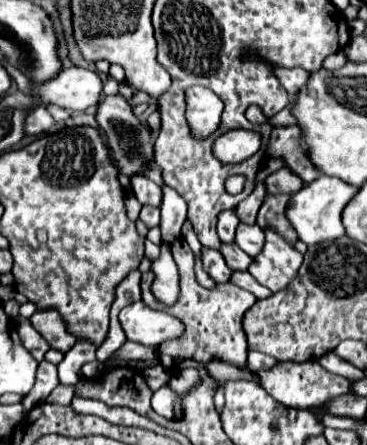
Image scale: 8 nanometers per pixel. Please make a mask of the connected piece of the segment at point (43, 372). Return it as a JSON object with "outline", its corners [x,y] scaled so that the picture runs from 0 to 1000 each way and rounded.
{"outline":[[[109,811],[104,825],[104,843],[98,843],[98,865],[87,870],[87,879],[65,892],[65,919],[82,924],[87,915],[109,910],[125,901],[125,892],[136,888],[136,879],[158,865],[158,843],[153,843],[153,825],[131,811]]]}

